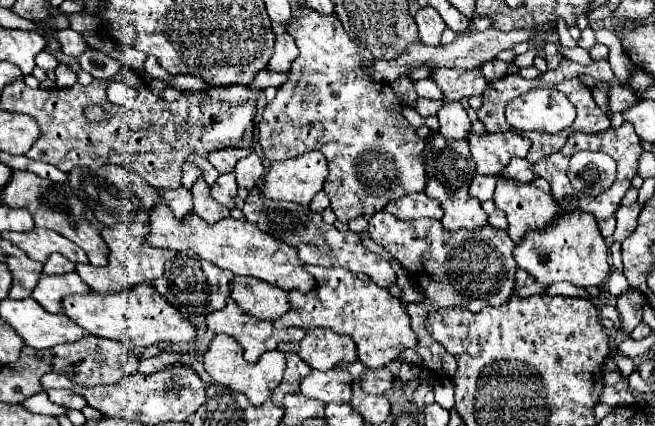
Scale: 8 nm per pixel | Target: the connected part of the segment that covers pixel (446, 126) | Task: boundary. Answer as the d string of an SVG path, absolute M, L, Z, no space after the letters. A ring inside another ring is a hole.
M444 102L444 106L438 112L440 128L438 134L442 134L446 140L466 140L472 130L472 122L466 114L466 110L460 106L460 102Z

